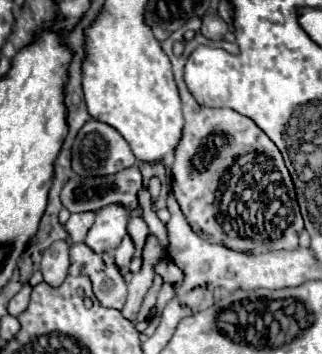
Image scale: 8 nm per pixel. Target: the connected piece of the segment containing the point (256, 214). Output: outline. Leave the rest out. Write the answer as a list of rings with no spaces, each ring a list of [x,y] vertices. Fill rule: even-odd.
[[[190,19],[190,23],[184,23],[178,31],[174,31],[164,43],[162,49],[168,53],[172,67],[174,67],[174,77],[178,83],[178,91],[180,91],[180,99],[182,99],[182,115],[184,115],[184,129],[182,129],[182,139],[178,141],[176,147],[176,157],[174,157],[174,165],[172,165],[172,191],[174,197],[182,209],[182,213],[186,215],[192,231],[206,239],[208,243],[218,243],[224,245],[228,249],[234,251],[242,251],[242,253],[266,253],[266,251],[274,251],[274,249],[296,249],[298,247],[298,233],[304,229],[304,221],[300,215],[300,207],[296,203],[296,193],[294,193],[294,185],[290,179],[290,173],[282,161],[282,155],[278,151],[278,147],[268,139],[268,135],[248,117],[232,111],[232,109],[212,109],[206,105],[200,105],[194,95],[190,95],[186,83],[184,83],[184,65],[190,57],[190,53],[198,47],[198,45],[210,45],[210,47],[220,47],[220,49],[238,49],[236,43],[228,43],[228,41],[208,41],[204,39],[200,33],[200,19]],[[186,29],[194,29],[196,37],[184,45],[184,53],[182,57],[174,57],[172,55],[172,45],[174,41],[182,41],[182,35],[186,33]],[[216,135],[226,135],[226,143],[216,149],[216,145],[212,145],[212,137]],[[200,157],[204,159],[204,167],[196,169],[194,159]]]

